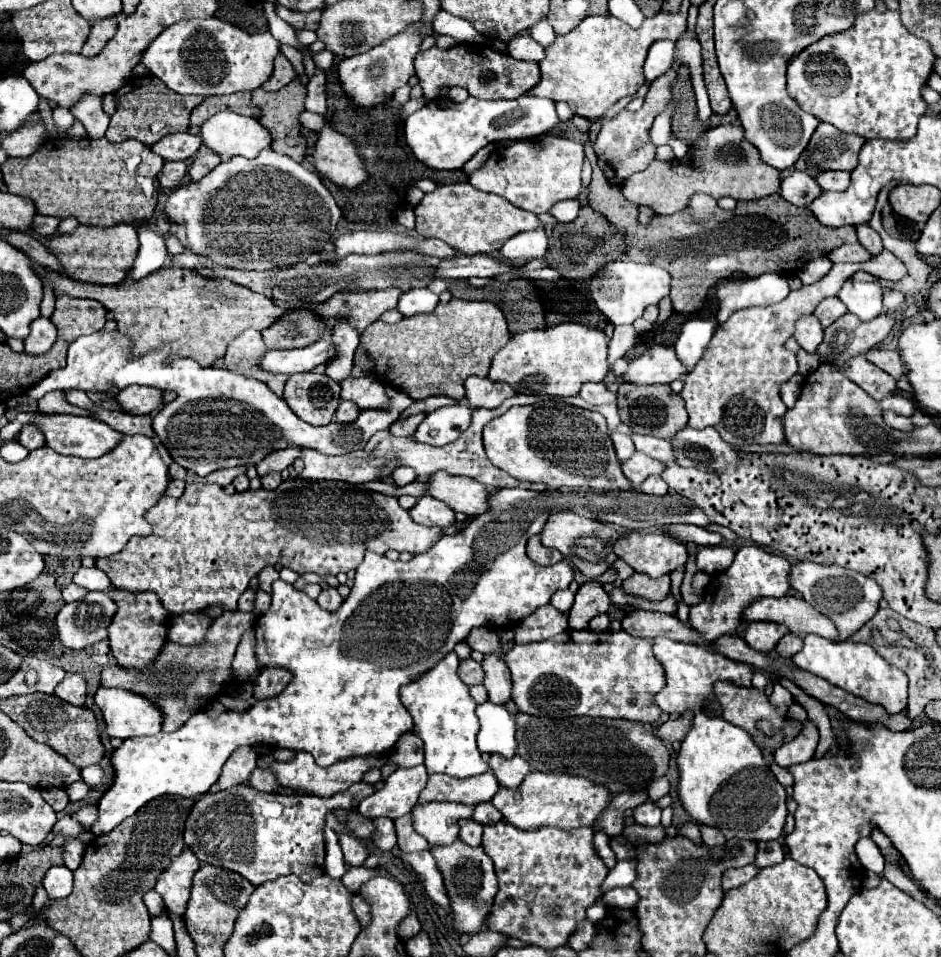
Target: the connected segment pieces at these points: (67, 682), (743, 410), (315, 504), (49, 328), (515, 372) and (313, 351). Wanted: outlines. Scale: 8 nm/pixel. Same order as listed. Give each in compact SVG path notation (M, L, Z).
M69 673L55 689L55 695L71 705L85 705L85 679L81 675Z
M883 251L879 257L869 259L867 263L833 265L823 279L791 291L783 301L767 307L757 305L739 309L725 323L721 323L713 333L701 361L685 377L681 397L687 405L689 427L715 427L731 447L783 443L783 415L787 407L779 397L779 387L797 373L797 359L785 349L785 341L793 337L795 321L799 317L811 315L823 297L837 295L843 281L859 269L885 281L901 281L907 275L903 261L889 251Z
M287 479L283 481L275 491L265 491L265 489L257 489L257 491L243 491L243 493L235 493L235 495L227 495L223 491L223 487L215 485L215 483L189 483L185 487L185 493L183 497L179 499L173 499L173 497L161 497L157 505L153 505L145 519L149 521L149 525L153 527L153 533L149 537L133 537L125 547L123 551L119 551L119 555L111 555L111 557L103 557L103 559L97 559L97 567L101 571L107 573L107 577L111 579L113 587L117 589L127 589L131 593L139 593L139 591L153 591L159 595L161 603L165 605L165 609L173 615L179 615L179 613L185 613L185 611L195 611L195 609L205 609L205 607L211 607L211 605L217 605L221 607L223 611L237 611L237 601L241 597L241 593L249 587L251 579L259 575L259 571L267 565L281 565L281 567L287 567L287 569L293 569L297 573L317 573L317 575L337 575L337 573L347 573L351 569L357 569L359 563L363 561L363 555L365 551L373 551L383 555L385 551L389 549L395 549L395 551L409 551L413 555L419 555L419 553L425 553L429 551L441 537L441 529L437 527L423 527L419 523L415 523L409 515L409 511L401 509L397 499L395 497L387 497L383 493L373 493L373 491L367 491L359 485L351 485L351 483L341 483L341 481L307 481L307 479Z
M39 317L29 325L29 335L25 339L25 351L31 355L43 355L51 349L51 345L57 339L57 329L51 323L51 319Z
M559 323L547 329L535 329L513 335L513 339L493 357L489 379L505 381L519 393L535 393L537 397L571 397L577 395L587 381L603 381L609 371L607 337L601 329Z
M317 339L315 343L303 349L289 349L289 351L267 351L261 359L261 369L271 373L303 373L313 371L319 365L327 365L335 357L335 345L327 339Z

